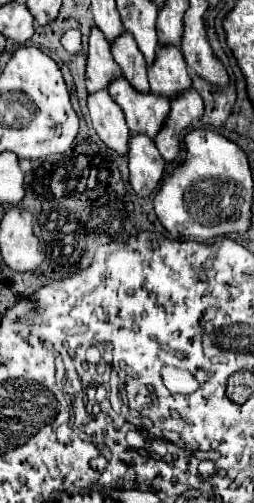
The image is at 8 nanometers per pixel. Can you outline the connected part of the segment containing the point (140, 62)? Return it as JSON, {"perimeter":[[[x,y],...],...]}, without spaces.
{"perimeter":[[[122,33],[114,43],[112,43],[112,55],[114,61],[120,65],[122,75],[128,79],[128,83],[140,91],[148,93],[148,67],[146,61],[142,59],[142,53],[138,51],[138,45],[134,43],[134,37],[130,33]]]}

